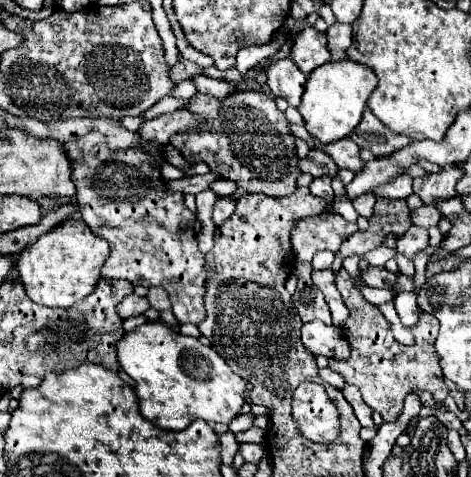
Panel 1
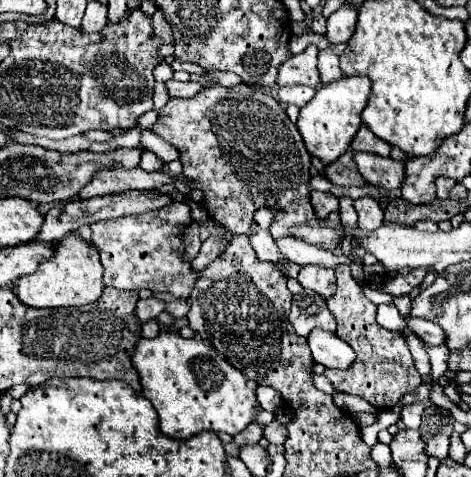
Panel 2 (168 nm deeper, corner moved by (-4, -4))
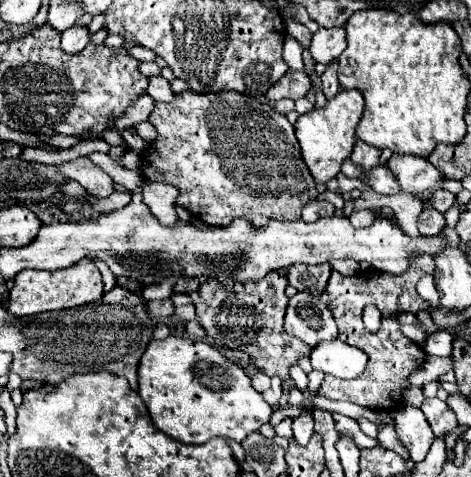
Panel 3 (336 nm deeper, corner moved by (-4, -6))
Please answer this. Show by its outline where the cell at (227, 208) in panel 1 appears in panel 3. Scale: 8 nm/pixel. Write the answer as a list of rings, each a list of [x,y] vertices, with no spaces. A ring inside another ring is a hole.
[[[180,278],[178,282],[176,282],[176,292],[178,294],[188,294],[188,292],[192,292],[192,290],[196,290],[200,286],[200,278]]]

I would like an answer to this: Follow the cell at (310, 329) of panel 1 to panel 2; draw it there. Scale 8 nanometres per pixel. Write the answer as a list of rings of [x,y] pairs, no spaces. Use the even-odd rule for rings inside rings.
[[[312,330],[312,334],[308,336],[308,344],[312,350],[314,362],[318,362],[326,368],[346,370],[356,360],[356,354],[348,346],[348,342],[344,342],[342,338],[338,338],[332,332]]]

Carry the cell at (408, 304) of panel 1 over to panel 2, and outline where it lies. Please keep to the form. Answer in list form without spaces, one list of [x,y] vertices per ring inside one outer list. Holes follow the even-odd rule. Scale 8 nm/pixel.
[[[408,318],[408,328],[412,328],[424,342],[442,346],[444,344],[444,330],[440,330],[438,324],[422,318]]]

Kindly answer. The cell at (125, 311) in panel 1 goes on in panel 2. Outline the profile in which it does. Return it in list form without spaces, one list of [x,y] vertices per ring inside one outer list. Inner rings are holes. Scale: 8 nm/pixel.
[[[146,298],[140,300],[136,306],[136,316],[140,318],[140,322],[148,322],[148,320],[156,320],[158,314],[164,312],[164,302],[158,298]]]

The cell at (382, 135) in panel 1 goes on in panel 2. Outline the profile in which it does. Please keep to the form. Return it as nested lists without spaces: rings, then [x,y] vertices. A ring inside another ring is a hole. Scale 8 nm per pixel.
[[[362,126],[358,130],[358,134],[354,136],[352,150],[354,152],[374,152],[374,154],[382,154],[382,156],[388,156],[390,154],[390,146],[384,140],[376,138],[366,126]]]

